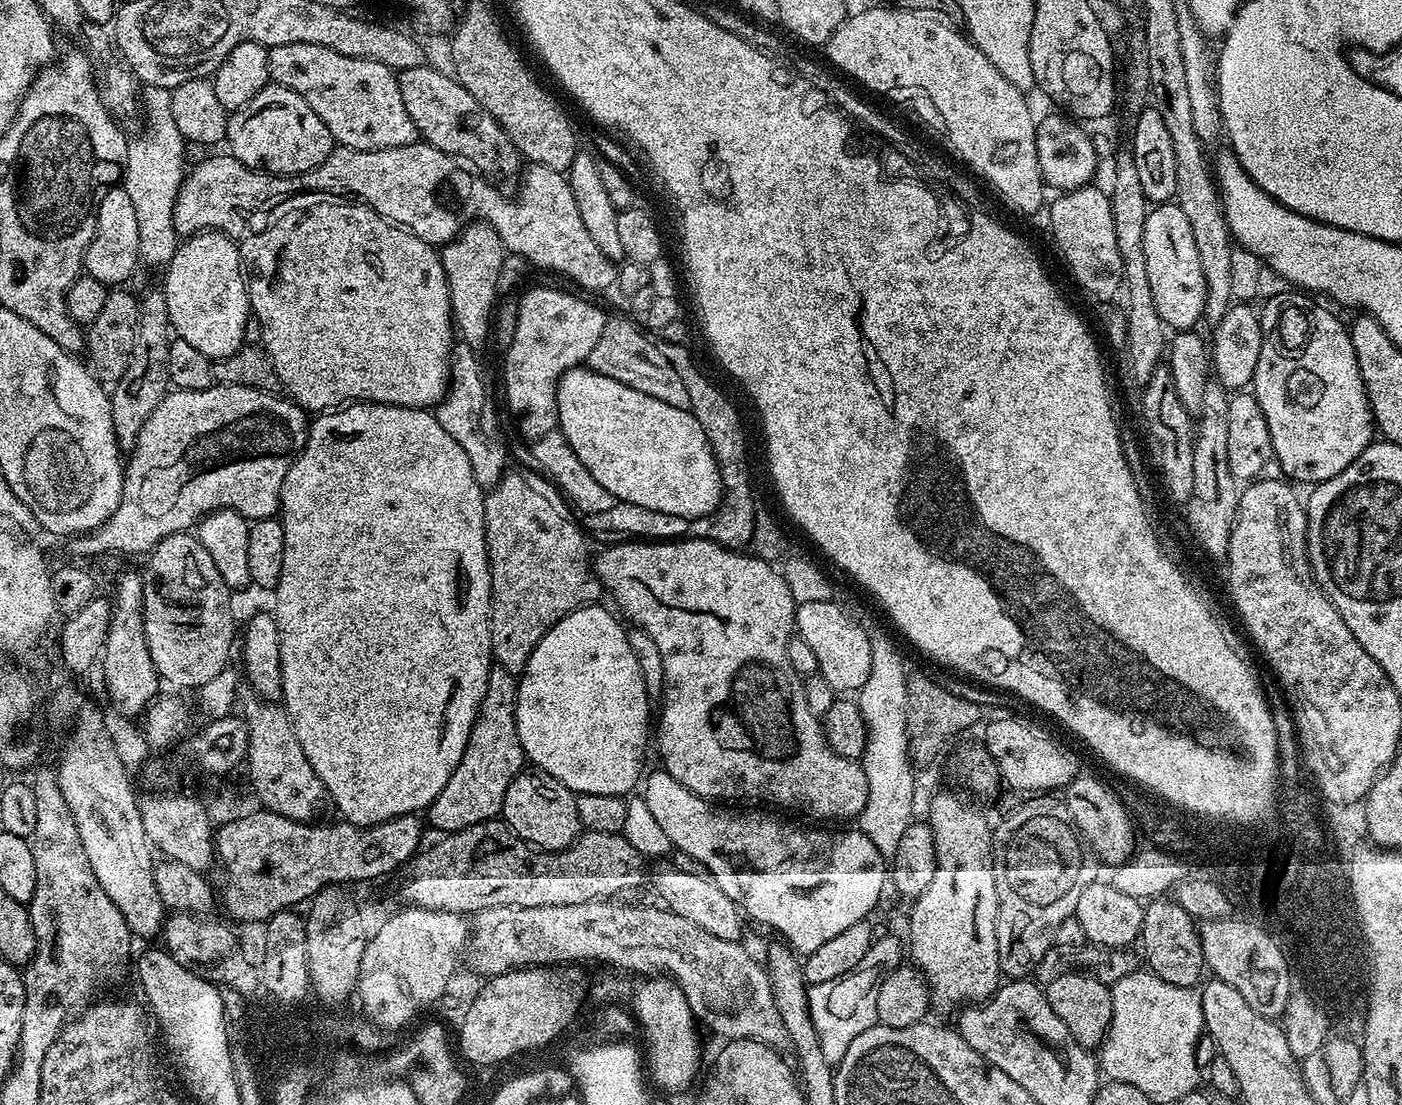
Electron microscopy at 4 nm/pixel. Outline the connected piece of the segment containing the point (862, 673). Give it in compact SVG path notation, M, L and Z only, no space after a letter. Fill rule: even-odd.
M836 600L806 602L797 605L795 631L814 652L817 673L838 694L852 694L865 684L870 672L872 642L867 633Z

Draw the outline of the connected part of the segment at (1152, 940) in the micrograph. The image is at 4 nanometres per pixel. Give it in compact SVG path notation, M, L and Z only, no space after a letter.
M1159 896L1145 905L1141 946L1149 970L1171 985L1195 987L1201 974L1204 974L1205 962L1197 923L1178 906L1175 899Z

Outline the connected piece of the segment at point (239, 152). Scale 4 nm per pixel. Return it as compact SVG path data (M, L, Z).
M269 84L264 87L246 106L235 109L228 118L228 134L226 144L229 144L231 155L241 160L246 166L255 168L257 172L271 172L272 175L293 176L304 173L320 165L332 153L336 143L326 124L314 113L310 104L296 91L280 84Z

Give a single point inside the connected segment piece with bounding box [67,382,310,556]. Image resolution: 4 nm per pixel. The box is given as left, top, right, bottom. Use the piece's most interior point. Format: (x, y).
(225, 446)

